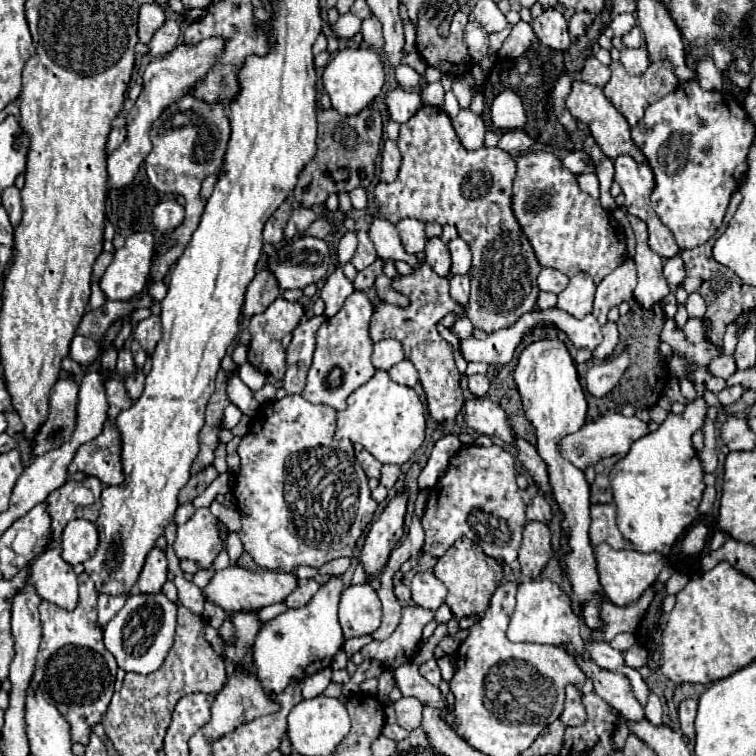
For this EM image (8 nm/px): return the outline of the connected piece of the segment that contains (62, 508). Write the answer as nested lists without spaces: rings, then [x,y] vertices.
[[[64,484],[62,488],[54,490],[54,492],[46,498],[46,502],[48,502],[48,514],[52,516],[52,538],[54,538],[54,540],[60,538],[64,526],[66,526],[70,520],[74,520],[74,518],[94,520],[94,518],[96,518],[94,512],[90,512],[90,510],[78,510],[78,508],[68,500],[72,488],[74,488],[72,484]]]

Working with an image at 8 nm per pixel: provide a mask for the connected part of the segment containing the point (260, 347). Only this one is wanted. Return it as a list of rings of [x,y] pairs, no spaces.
[[[278,296],[262,314],[252,316],[252,320],[248,324],[248,332],[252,334],[252,342],[248,348],[248,362],[254,368],[258,368],[262,374],[272,374],[280,382],[284,378],[284,372],[286,372],[286,352],[282,346],[282,338],[298,326],[302,316],[304,316],[302,304],[300,302],[288,302],[282,296]]]

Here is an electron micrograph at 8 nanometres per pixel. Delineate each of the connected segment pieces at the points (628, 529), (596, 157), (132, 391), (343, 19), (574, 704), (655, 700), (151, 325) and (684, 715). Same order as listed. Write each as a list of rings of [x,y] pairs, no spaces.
[[[694,400],[682,416],[668,414],[658,430],[638,438],[630,452],[616,462],[610,472],[612,494],[616,502],[618,530],[632,546],[642,552],[668,556],[678,536],[698,518],[698,504],[704,492],[704,470],[692,446],[692,434],[702,428],[708,404]]]
[[[592,136],[586,138],[584,150],[592,156],[592,160],[594,160],[594,164],[596,164],[596,176],[598,176],[598,180],[600,180],[600,202],[602,202],[602,206],[604,206],[606,210],[614,210],[614,208],[616,208],[616,202],[614,202],[614,198],[610,196],[610,186],[612,186],[612,182],[614,182],[614,164],[612,164],[610,158],[606,158],[606,156],[602,154],[602,150],[598,148],[598,144],[594,142]]]
[[[138,368],[136,372],[132,372],[132,374],[124,380],[124,384],[126,384],[128,396],[130,396],[130,398],[138,398],[138,396],[142,394],[142,390],[144,390],[144,374],[142,374],[142,370]]]
[[[352,12],[340,16],[340,20],[336,22],[334,26],[334,32],[340,36],[340,38],[352,38],[352,34],[356,34],[360,30],[360,22]]]
[[[566,686],[566,704],[564,712],[560,714],[564,726],[582,726],[582,722],[586,722],[586,710],[580,702],[580,696],[582,694],[576,686]]]
[[[650,690],[650,694],[648,694],[648,702],[646,702],[646,706],[644,706],[644,714],[646,714],[646,718],[652,722],[652,724],[660,724],[662,722],[662,704],[660,704],[660,698]]]
[[[150,316],[142,322],[138,322],[136,330],[134,330],[134,338],[142,344],[142,348],[148,352],[148,356],[154,352],[156,344],[162,338],[162,330],[160,330],[160,318],[158,316]]]
[[[684,700],[680,706],[678,706],[678,712],[680,712],[680,726],[682,726],[682,732],[684,736],[688,736],[690,740],[694,738],[694,720],[696,720],[696,708],[698,708],[698,700]]]

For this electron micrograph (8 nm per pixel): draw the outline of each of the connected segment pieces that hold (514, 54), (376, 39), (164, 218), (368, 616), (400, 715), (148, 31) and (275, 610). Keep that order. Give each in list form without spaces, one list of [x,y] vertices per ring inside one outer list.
[[[518,22],[512,28],[510,36],[504,40],[504,44],[500,48],[500,56],[504,56],[504,58],[518,58],[518,56],[522,56],[530,48],[532,40],[534,40],[532,26],[526,24],[526,22]]]
[[[368,18],[362,22],[362,34],[364,34],[364,42],[376,50],[380,50],[384,46],[384,38],[382,38],[382,26],[378,22],[378,18]]]
[[[174,200],[160,202],[152,212],[152,222],[162,234],[172,232],[184,222],[184,206],[180,206]]]
[[[370,584],[348,586],[340,598],[340,626],[344,638],[372,634],[380,626],[382,604]]]
[[[400,698],[398,702],[394,702],[394,710],[396,710],[398,726],[402,726],[406,730],[414,730],[420,726],[422,702],[418,702],[416,698]]]
[[[142,4],[140,6],[140,16],[138,16],[138,38],[140,42],[148,44],[154,32],[164,24],[166,12],[158,4]]]
[[[282,602],[282,604],[272,604],[272,606],[266,606],[266,608],[262,608],[260,612],[258,612],[258,616],[260,616],[260,620],[262,622],[268,622],[268,620],[272,620],[272,618],[276,618],[278,614],[284,614],[288,610],[288,606]]]

